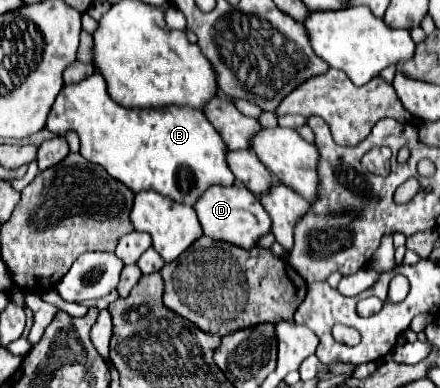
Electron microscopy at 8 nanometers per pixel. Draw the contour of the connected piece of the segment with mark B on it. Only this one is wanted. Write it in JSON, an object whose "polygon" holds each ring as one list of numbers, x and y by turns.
{"polygon":[[96,72,60,90,44,128,62,138,66,130,74,130,80,138,80,154,88,162,100,164,132,192,152,188,162,196,192,206,208,186,234,184,226,164,226,144,202,112,196,112,196,108,166,108,164,112,152,112,152,108,126,110,108,96,106,82]]}

